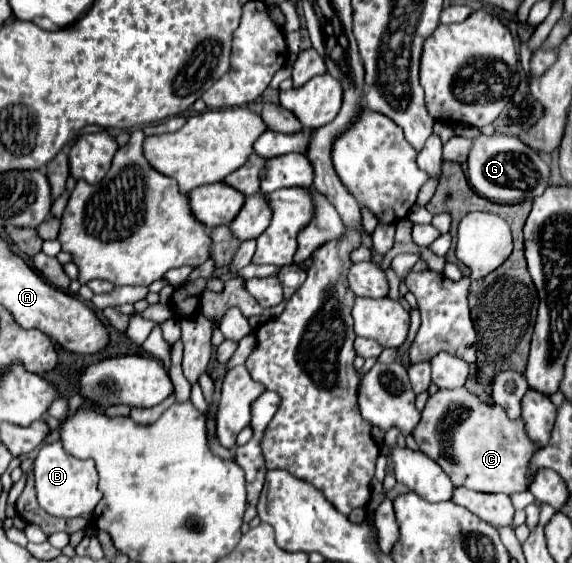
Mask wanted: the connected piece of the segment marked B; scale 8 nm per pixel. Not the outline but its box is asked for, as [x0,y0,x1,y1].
[35,442,101,518]

